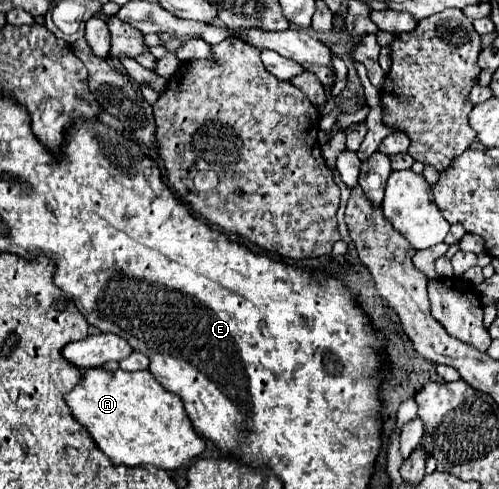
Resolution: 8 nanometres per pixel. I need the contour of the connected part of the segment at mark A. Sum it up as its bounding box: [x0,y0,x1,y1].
[63,367,205,471]

